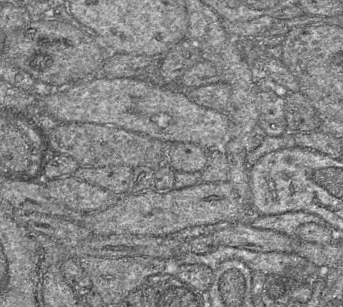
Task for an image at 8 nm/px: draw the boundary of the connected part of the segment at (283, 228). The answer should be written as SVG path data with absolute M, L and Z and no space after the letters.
M290 211L277 215L253 215L247 223L256 229L272 230L295 237L300 226L307 223L325 224L318 215L305 211Z

